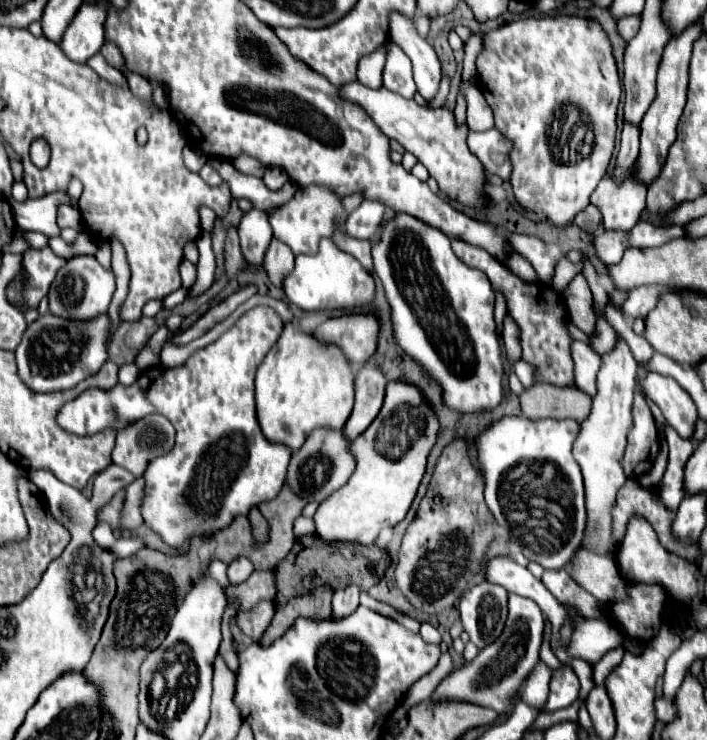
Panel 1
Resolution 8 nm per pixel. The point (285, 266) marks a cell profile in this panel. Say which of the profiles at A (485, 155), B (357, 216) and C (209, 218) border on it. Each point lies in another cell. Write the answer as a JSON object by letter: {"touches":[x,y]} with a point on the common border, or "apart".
{"A":"apart","B":"apart","C":"apart"}

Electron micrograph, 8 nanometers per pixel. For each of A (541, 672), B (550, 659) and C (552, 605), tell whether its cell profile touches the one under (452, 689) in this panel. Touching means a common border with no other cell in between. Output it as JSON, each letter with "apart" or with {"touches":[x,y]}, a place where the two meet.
{"A":{"touches":[527,677]},"B":{"touches":[541,638]},"C":{"touches":[529,598]}}

